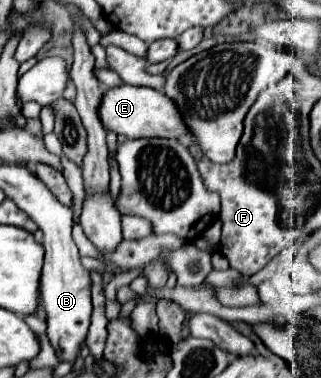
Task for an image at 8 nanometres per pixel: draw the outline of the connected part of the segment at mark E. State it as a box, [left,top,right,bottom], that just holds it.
[99,85,191,139]

